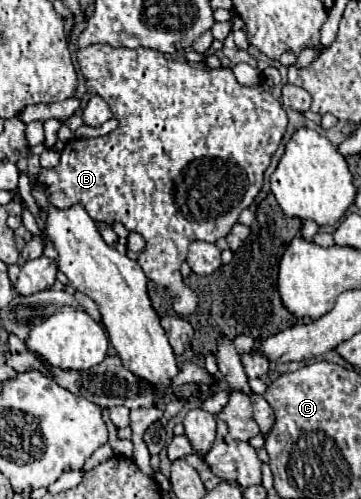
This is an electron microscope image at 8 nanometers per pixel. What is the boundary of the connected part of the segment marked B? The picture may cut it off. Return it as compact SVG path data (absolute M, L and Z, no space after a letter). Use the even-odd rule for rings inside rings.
M95 44L95 46L87 46L87 48L79 48L77 50L77 60L79 60L79 68L83 72L83 76L87 78L87 88L95 94L99 94L107 104L109 108L113 110L113 116L119 120L119 128L113 130L111 134L107 136L99 136L99 138L83 138L83 140L69 140L61 152L61 162L57 168L51 168L51 170L41 170L39 176L37 176L37 182L41 186L47 186L47 196L49 196L49 202L51 206L59 208L59 210L67 210L71 206L77 206L81 204L87 214L93 218L95 224L113 224L113 222L119 222L123 224L127 230L131 232L137 232L145 238L147 246L145 250L139 254L139 266L143 268L145 276L149 280L153 280L155 284L161 284L165 286L171 296L173 296L173 308L177 314L181 316L189 316L195 306L197 306L197 296L193 294L191 288L187 288L183 284L183 278L179 274L179 266L185 262L185 250L187 250L187 244L193 242L193 240L205 240L205 242L217 242L221 236L227 236L229 230L233 228L233 224L237 222L241 210L249 208L251 202L255 200L255 196L259 194L261 186L263 186L263 174L271 162L271 156L277 152L277 146L281 144L281 138L287 130L287 114L283 110L283 106L279 104L277 98L271 96L269 90L265 90L263 86L257 86L257 88L249 88L249 86L243 86L235 80L231 68L217 68L217 70L211 70L211 68L203 68L203 66L191 66L187 62L175 62L175 60L167 60L161 52L155 52L155 50L149 50L149 48L137 48L137 50L129 50L129 48L111 48L111 46L105 46L105 44Z

